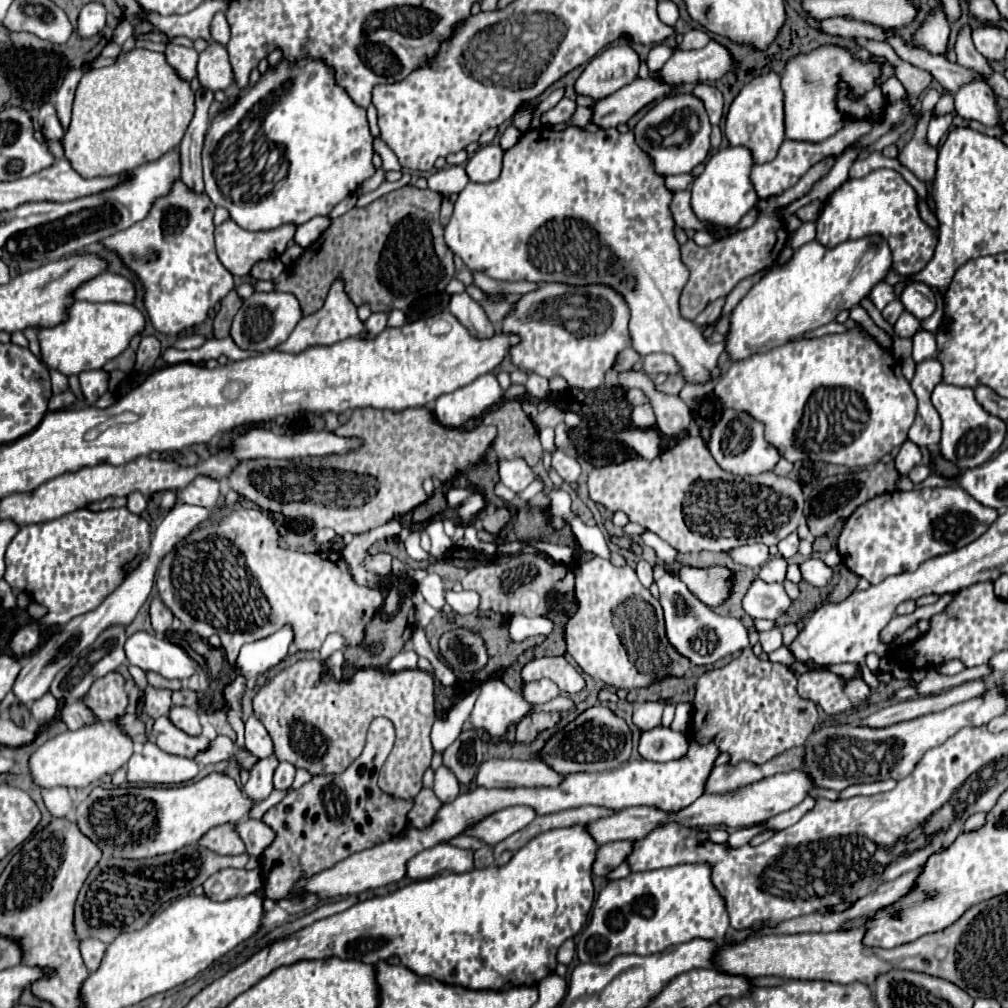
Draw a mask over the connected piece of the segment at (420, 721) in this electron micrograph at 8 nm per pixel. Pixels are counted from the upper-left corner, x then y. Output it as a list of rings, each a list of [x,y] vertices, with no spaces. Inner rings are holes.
[[[302,658],[282,668],[256,692],[252,700],[254,716],[264,724],[264,728],[270,734],[274,742],[274,756],[280,762],[290,762],[296,768],[306,768],[312,776],[340,774],[362,754],[370,722],[378,716],[384,716],[396,728],[396,744],[382,768],[382,790],[386,790],[394,798],[414,798],[422,790],[422,774],[430,766],[430,760],[434,754],[432,744],[430,744],[430,726],[434,724],[434,718],[436,718],[432,674],[422,672],[418,668],[402,670],[402,672],[360,668],[352,674],[350,680],[336,680],[332,676],[328,682],[322,682],[324,672],[332,672],[330,658],[326,660]]]

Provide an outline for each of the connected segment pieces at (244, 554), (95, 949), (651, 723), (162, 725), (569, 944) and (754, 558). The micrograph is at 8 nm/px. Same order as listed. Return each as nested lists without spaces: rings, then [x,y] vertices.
[[[238,508],[238,510],[234,510],[234,512],[230,512],[228,516],[224,516],[224,518],[220,518],[220,520],[212,520],[212,522],[206,522],[206,524],[202,524],[202,528],[196,528],[192,534],[188,534],[182,542],[178,542],[178,546],[174,546],[174,550],[170,550],[170,554],[166,554],[164,558],[162,558],[162,562],[160,562],[160,566],[158,566],[158,580],[156,580],[156,586],[158,586],[158,592],[160,592],[160,598],[164,600],[164,604],[172,610],[172,614],[182,622],[182,626],[186,628],[186,630],[190,630],[190,632],[196,632],[196,634],[200,634],[202,638],[208,638],[208,636],[212,636],[212,634],[218,634],[220,636],[220,640],[222,640],[222,648],[224,648],[224,652],[226,652],[226,658],[228,658],[228,662],[234,662],[234,658],[236,658],[236,654],[238,654],[238,650],[240,650],[240,646],[242,644],[246,644],[246,642],[252,642],[252,640],[258,640],[258,638],[264,638],[266,634],[272,634],[274,630],[278,630],[278,628],[282,628],[284,624],[292,624],[294,626],[294,630],[300,634],[300,638],[298,638],[298,642],[294,642],[294,650],[290,652],[290,654],[294,654],[294,652],[298,652],[298,650],[320,650],[320,646],[322,646],[322,642],[324,642],[324,638],[330,634],[330,632],[340,632],[344,638],[346,638],[346,644],[348,646],[354,646],[354,644],[358,644],[358,642],[362,642],[362,634],[364,634],[364,626],[366,626],[366,622],[370,622],[370,618],[378,612],[378,608],[382,606],[382,602],[384,602],[384,596],[382,596],[382,592],[380,590],[374,590],[374,588],[368,588],[368,586],[360,586],[360,584],[356,584],[354,582],[354,578],[352,578],[352,574],[350,574],[350,568],[348,568],[348,564],[344,562],[344,558],[338,554],[338,552],[316,552],[316,554],[304,554],[304,552],[292,552],[292,550],[284,550],[284,548],[280,548],[278,546],[278,532],[276,532],[276,528],[274,528],[274,522],[272,522],[272,518],[268,516],[268,512],[264,512],[264,510],[248,510],[248,508]]]
[[[86,940],[80,944],[80,952],[82,952],[82,958],[84,958],[88,970],[96,972],[100,968],[104,954],[106,954],[106,944],[98,942],[98,940]]]
[[[640,702],[634,706],[634,724],[640,730],[650,730],[660,726],[660,718],[662,718],[662,702]]]
[[[162,716],[154,722],[152,728],[152,740],[168,754],[180,754],[180,756],[188,756],[192,758],[198,750],[206,750],[208,746],[208,738],[204,736],[190,736],[182,730],[178,730],[168,716]]]
[[[566,940],[566,942],[560,946],[560,950],[558,950],[558,962],[570,964],[572,956],[574,956],[574,940]]]
[[[750,544],[750,546],[740,546],[738,550],[730,550],[730,556],[734,562],[750,568],[760,568],[768,562],[768,546],[766,544]]]

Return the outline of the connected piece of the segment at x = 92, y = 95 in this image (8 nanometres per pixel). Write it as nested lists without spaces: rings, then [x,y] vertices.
[[[134,48],[128,54],[120,56],[114,64],[88,70],[82,76],[74,98],[72,122],[62,138],[64,158],[84,178],[124,174],[126,170],[134,170],[142,164],[158,160],[162,154],[178,146],[192,116],[194,92],[190,88],[190,82],[178,76],[178,72],[166,62],[162,52]]]

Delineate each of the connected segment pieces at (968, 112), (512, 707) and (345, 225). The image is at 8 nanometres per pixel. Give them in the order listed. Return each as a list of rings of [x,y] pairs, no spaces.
[[[974,78],[972,82],[960,86],[960,90],[954,94],[954,108],[964,120],[976,120],[988,128],[998,124],[994,92],[982,78]]]
[[[494,680],[482,686],[482,696],[478,696],[476,706],[470,714],[474,728],[484,728],[490,736],[500,738],[506,734],[512,722],[518,722],[530,710],[556,710],[556,700],[542,706],[528,704],[518,692],[510,690],[502,680]]]
[[[402,186],[366,208],[352,208],[344,216],[332,220],[332,224],[324,230],[324,234],[310,244],[304,254],[294,262],[292,270],[284,270],[274,280],[276,292],[290,292],[298,298],[302,316],[310,316],[318,312],[328,296],[330,286],[336,280],[344,282],[344,290],[354,306],[368,304],[372,312],[406,312],[412,300],[416,300],[424,290],[428,294],[444,290],[444,286],[454,276],[454,260],[452,250],[444,242],[444,228],[438,222],[438,212],[442,204],[442,194],[432,190],[420,190],[416,186]]]

